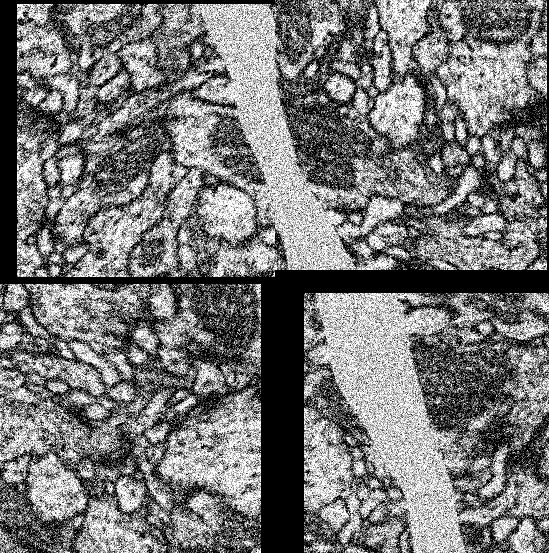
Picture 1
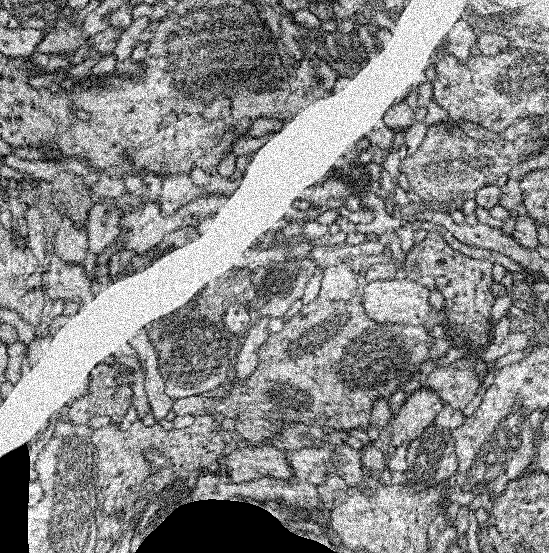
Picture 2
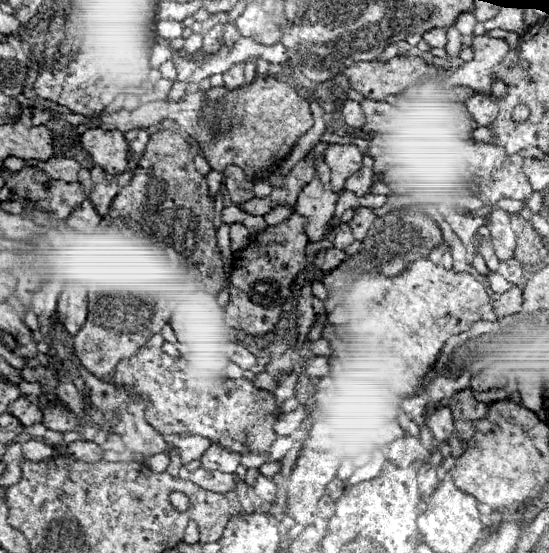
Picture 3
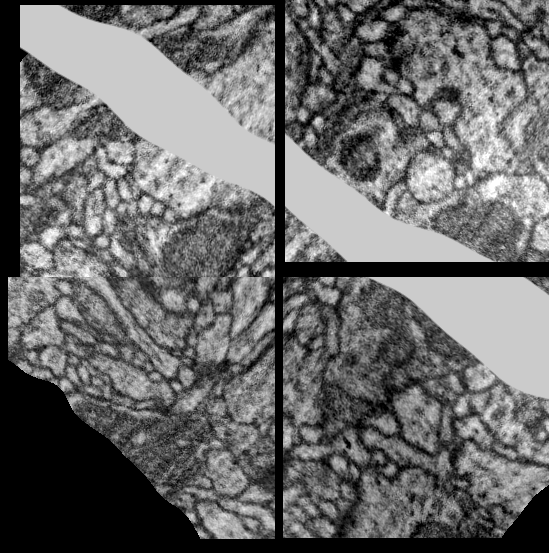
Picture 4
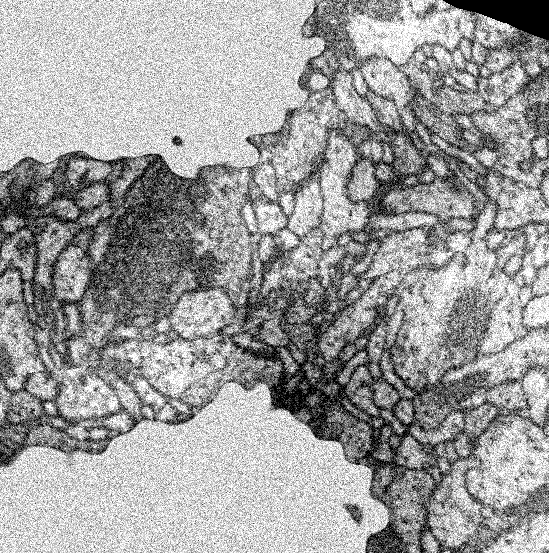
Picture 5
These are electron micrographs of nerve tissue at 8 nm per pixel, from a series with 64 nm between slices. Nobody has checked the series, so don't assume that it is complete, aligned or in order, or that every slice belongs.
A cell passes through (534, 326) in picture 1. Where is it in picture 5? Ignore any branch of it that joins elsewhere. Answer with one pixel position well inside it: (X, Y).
(362, 181)

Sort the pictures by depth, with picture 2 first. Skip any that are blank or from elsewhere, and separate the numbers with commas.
2, 5, 3, 4, 1

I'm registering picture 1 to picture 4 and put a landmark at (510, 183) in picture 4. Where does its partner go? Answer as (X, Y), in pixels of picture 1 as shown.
(178, 140)

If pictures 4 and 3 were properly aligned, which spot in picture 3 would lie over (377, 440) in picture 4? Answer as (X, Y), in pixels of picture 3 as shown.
(144, 113)

